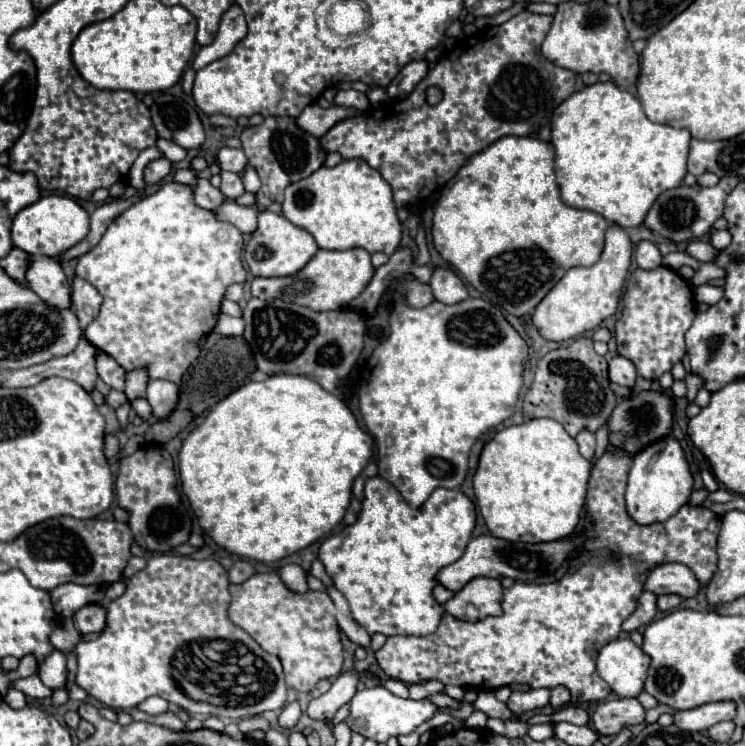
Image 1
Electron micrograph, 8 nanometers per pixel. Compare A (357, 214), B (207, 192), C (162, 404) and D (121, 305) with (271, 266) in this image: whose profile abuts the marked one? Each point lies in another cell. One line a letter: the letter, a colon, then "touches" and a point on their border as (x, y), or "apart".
A: touches (302, 228)
B: apart
C: apart
D: touches (244, 261)

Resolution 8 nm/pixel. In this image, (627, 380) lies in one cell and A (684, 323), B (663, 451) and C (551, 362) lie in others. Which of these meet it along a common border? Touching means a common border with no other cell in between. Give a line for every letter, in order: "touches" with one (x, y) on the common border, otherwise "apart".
A: touches (631, 361)
B: apart
C: touches (607, 370)

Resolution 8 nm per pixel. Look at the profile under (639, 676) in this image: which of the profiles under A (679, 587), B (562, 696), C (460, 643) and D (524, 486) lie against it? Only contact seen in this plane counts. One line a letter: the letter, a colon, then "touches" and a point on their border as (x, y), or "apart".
A: apart
B: apart
C: touches (596, 667)
D: apart

